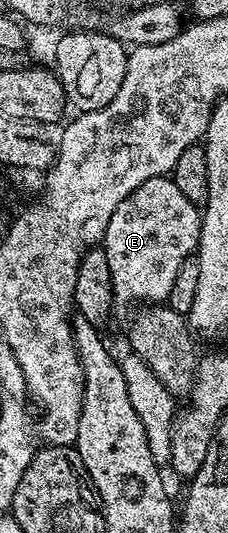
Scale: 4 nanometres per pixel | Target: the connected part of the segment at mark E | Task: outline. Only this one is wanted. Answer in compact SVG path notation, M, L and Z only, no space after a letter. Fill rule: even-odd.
M173 177L144 180L136 192L120 200L120 208L108 220L104 239L115 303L165 303L176 281L176 272L180 272L180 264L197 251L201 231L202 210L176 188Z

